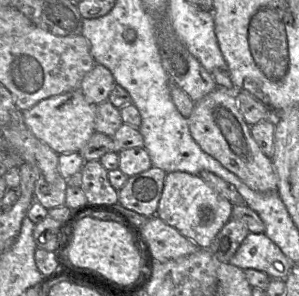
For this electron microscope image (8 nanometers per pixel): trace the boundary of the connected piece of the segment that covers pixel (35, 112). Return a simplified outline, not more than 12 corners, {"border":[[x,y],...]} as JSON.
{"border":[[80,90],[22,112],[57,154],[79,152],[95,133],[97,105]]}

